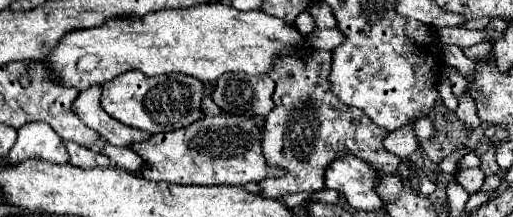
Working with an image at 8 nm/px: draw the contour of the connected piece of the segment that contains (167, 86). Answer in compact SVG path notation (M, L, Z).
M127 71L107 83L103 83L101 91L101 107L103 111L113 117L115 121L133 127L143 129L149 133L165 133L173 129L183 129L191 123L195 123L203 111L201 111L201 99L203 99L203 81L189 77L189 75L155 75L147 77L141 71Z

